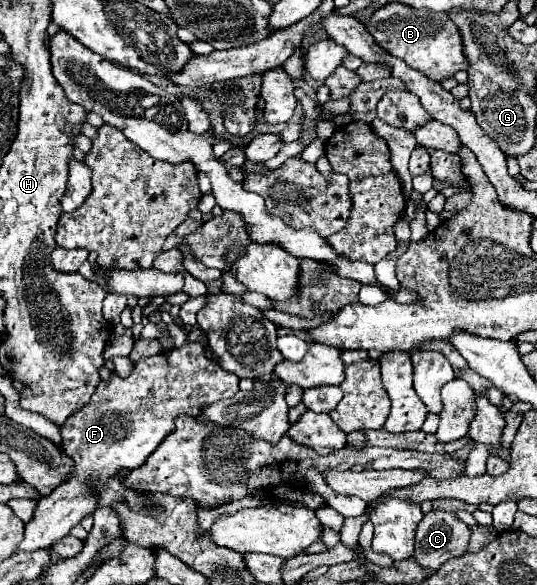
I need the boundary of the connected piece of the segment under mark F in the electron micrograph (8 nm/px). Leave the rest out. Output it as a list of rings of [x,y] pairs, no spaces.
[[[186,341],[180,349],[172,349],[146,361],[138,361],[128,379],[112,375],[110,383],[100,381],[90,405],[80,409],[66,421],[62,431],[64,453],[74,459],[74,471],[68,481],[54,489],[48,497],[42,497],[34,519],[26,523],[26,533],[18,551],[36,551],[54,545],[54,541],[66,537],[82,517],[92,515],[98,507],[94,497],[94,483],[116,477],[122,469],[132,471],[140,467],[146,457],[158,447],[158,441],[174,429],[174,417],[178,413],[198,415],[202,405],[228,399],[238,393],[238,377],[224,371],[218,363],[206,359],[202,343]]]

